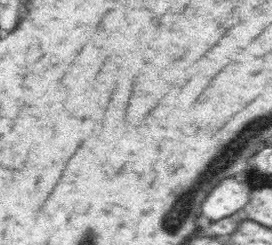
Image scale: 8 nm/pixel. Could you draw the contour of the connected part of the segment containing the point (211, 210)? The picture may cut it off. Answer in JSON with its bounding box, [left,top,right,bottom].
[201,179,253,222]

